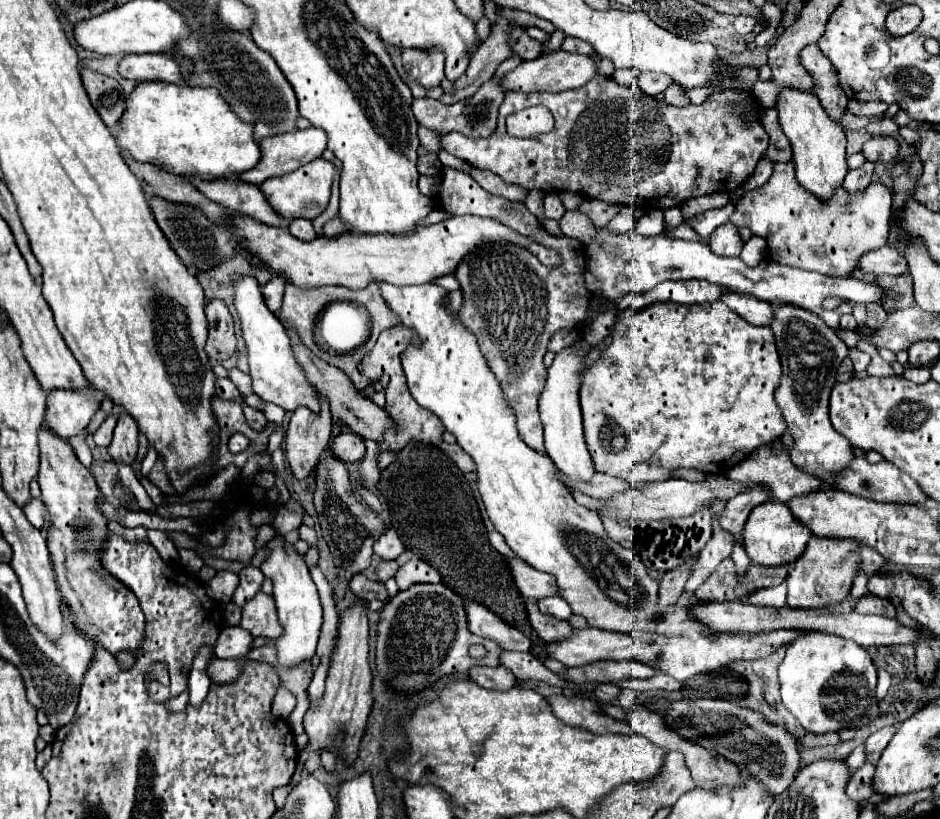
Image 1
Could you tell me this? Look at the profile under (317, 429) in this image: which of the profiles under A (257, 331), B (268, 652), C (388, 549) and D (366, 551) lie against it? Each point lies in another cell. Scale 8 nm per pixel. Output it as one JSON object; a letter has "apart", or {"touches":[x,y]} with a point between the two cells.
{"A":{"touches":[311,409]},"B":"apart","C":"apart","D":{"touches":[320,460]}}

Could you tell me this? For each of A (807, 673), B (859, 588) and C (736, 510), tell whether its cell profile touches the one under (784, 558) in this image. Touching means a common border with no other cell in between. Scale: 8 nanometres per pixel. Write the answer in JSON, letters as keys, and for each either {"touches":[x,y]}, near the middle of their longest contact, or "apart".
{"A":"apart","B":"apart","C":{"touches":[748,516]}}

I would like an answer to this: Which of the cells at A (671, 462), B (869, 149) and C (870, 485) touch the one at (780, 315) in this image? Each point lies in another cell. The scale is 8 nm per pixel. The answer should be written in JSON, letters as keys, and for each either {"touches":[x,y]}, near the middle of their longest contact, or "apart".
{"A":{"touches":[779,378]},"B":"apart","C":{"touches":[839,469]}}

